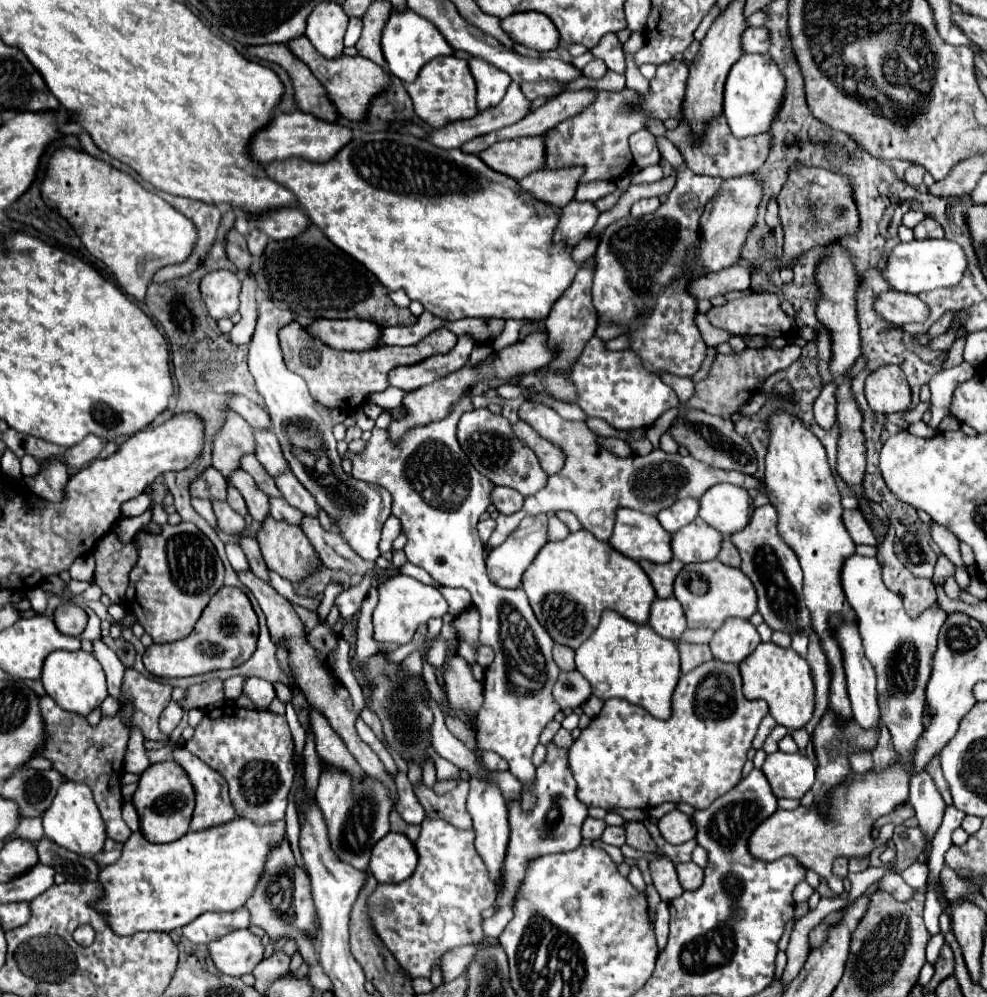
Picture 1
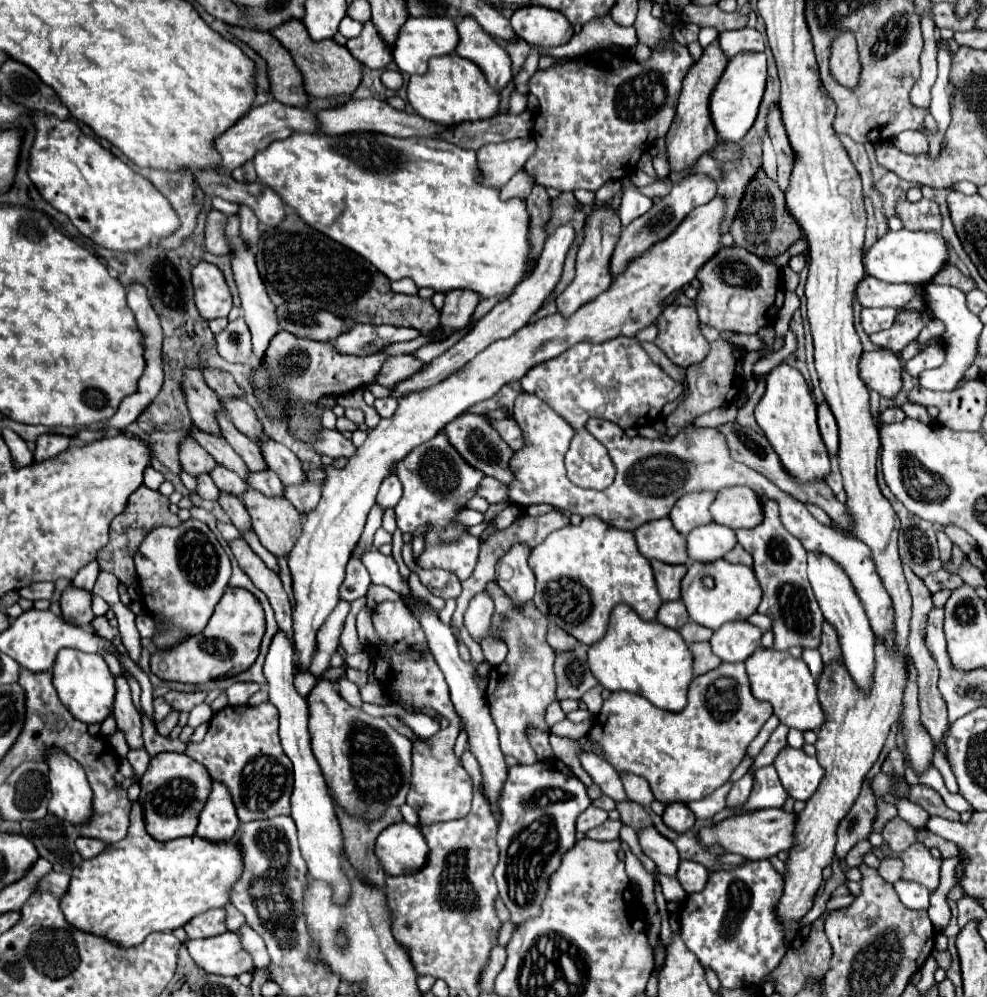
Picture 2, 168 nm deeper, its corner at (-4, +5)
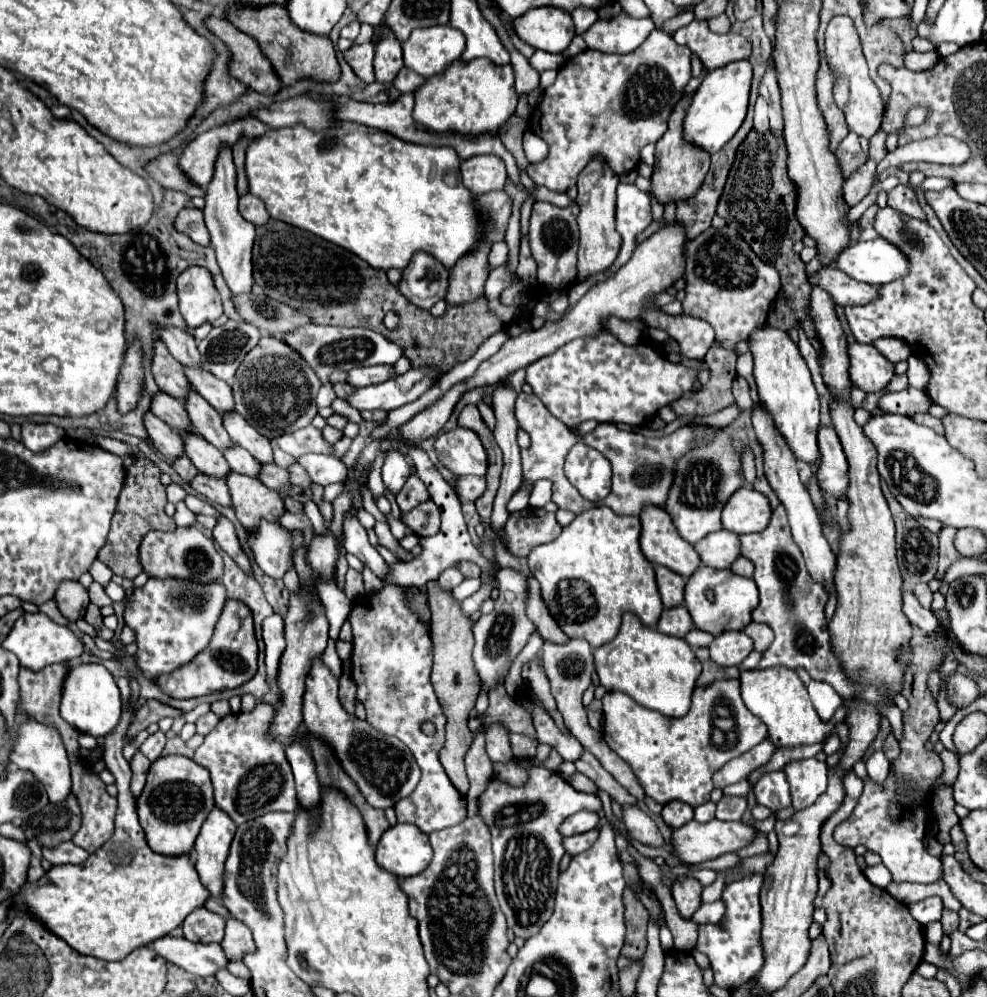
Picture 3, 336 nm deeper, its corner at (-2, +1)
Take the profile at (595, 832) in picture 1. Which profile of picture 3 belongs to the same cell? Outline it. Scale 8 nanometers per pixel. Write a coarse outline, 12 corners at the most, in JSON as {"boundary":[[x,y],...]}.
{"boundary":[[582,810],[560,826],[564,836],[576,836],[596,828],[600,816]]}

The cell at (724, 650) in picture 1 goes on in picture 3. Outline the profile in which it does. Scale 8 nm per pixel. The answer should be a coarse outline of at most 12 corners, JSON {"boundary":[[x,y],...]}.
{"boundary":[[726,630],[710,644],[720,666],[738,666],[754,650],[744,632]]}

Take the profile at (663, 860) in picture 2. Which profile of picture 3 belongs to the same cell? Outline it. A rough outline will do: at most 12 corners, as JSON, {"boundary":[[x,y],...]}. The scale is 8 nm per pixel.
{"boundary":[[638,806],[622,808],[626,830],[644,846],[662,848],[656,824]]}

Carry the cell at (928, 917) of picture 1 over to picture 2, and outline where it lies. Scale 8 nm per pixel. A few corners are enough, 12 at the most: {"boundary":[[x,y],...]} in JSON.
{"boundary":[[934,744],[933,765],[946,780],[950,792],[958,790],[954,772],[938,745]]}

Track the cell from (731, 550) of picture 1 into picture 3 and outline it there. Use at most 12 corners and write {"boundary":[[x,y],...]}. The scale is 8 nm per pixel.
{"boundary":[[740,556],[732,570],[740,576],[752,576],[754,564]]}

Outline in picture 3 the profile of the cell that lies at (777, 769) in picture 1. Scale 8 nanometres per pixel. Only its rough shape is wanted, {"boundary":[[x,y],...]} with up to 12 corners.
{"boundary":[[816,758],[786,764],[794,810],[828,788],[828,764]]}

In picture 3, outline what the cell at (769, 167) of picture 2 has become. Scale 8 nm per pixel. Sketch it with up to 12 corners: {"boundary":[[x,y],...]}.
{"boundary":[[762,96],[754,108],[754,128],[769,130],[768,104]]}

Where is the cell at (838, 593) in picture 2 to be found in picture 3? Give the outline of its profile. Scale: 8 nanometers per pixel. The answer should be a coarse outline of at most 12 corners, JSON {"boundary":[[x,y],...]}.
{"boundary":[[758,404],[764,472],[814,582],[834,592],[836,554],[796,458]]}

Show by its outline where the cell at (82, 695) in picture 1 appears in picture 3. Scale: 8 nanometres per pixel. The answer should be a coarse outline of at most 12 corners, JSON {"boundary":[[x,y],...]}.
{"boundary":[[102,664],[68,668],[60,714],[94,738],[112,732],[122,710]]}

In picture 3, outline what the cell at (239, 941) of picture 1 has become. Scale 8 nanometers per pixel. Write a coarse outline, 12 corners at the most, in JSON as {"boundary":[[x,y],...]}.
{"boundary":[[162,936],[152,948],[168,962],[216,976],[228,966],[220,944]]}

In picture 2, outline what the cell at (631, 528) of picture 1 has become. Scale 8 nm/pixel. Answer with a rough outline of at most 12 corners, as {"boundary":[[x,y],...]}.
{"boundary":[[670,518],[634,530],[650,560],[688,564],[686,538]]}

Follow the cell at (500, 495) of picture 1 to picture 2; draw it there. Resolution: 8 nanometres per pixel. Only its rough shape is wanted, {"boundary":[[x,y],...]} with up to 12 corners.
{"boundary":[[484,476],[476,490],[488,502],[508,502],[508,492],[496,478]]}

